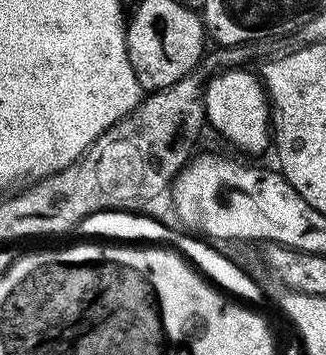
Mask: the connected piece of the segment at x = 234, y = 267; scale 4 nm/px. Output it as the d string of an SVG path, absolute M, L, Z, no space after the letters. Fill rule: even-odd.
M115 211L113 213L93 213L88 215L80 224L77 232L83 233L86 239L113 239L118 243L157 243L178 254L185 259L205 280L213 283L223 294L245 303L247 306L257 306L257 301L262 297L262 289L233 261L230 257L225 257L218 248L209 240L198 235L191 235L189 232L181 231L177 233L174 229L169 229L162 221L157 221L154 217L138 217L134 211Z

